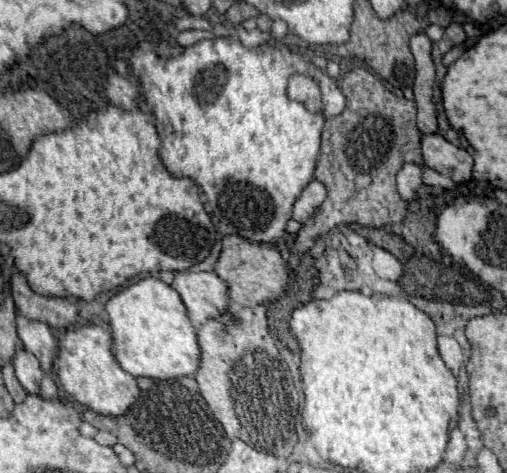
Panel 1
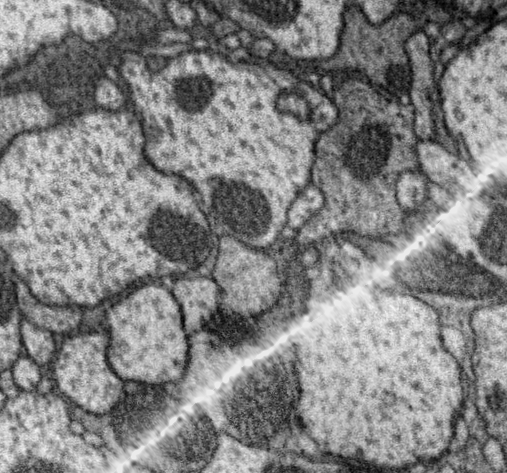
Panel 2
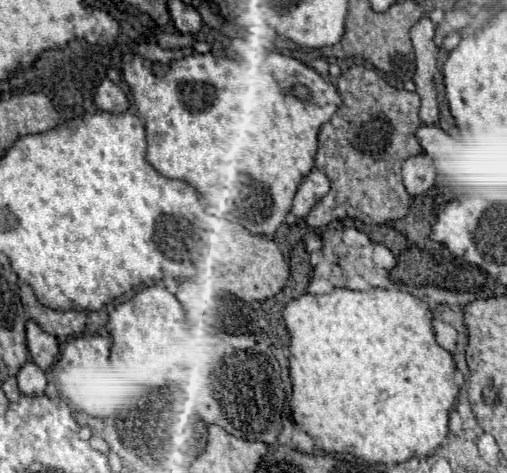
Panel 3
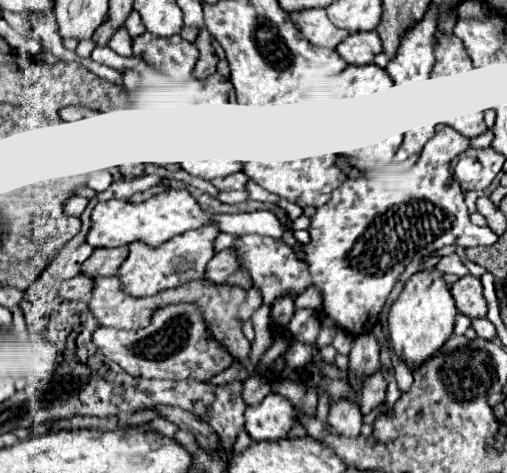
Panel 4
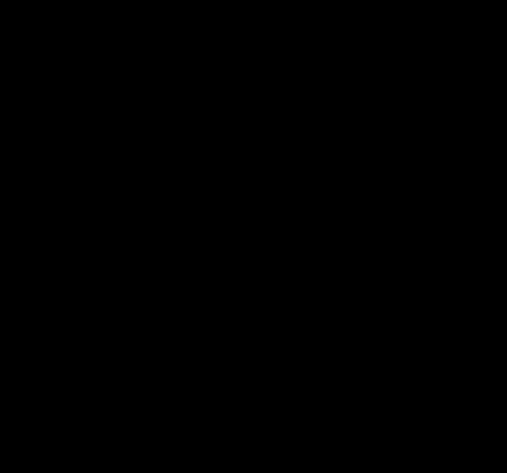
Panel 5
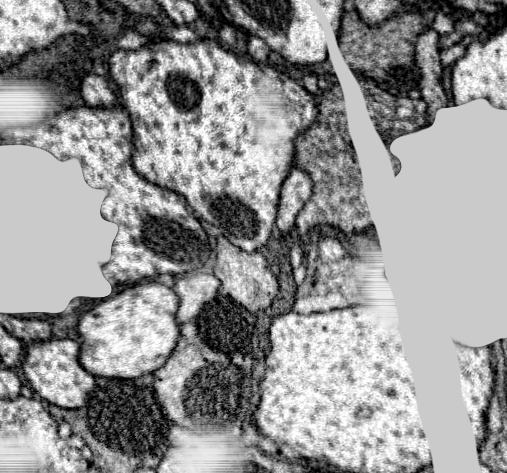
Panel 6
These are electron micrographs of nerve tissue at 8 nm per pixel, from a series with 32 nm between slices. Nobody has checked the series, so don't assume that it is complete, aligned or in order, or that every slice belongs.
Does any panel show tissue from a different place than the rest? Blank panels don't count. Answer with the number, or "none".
4

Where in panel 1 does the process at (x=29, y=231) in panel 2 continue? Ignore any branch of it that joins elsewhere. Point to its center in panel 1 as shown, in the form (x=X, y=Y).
(x=94, y=214)

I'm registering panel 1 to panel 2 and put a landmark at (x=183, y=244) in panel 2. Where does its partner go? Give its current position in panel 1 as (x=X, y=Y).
(x=183, y=242)

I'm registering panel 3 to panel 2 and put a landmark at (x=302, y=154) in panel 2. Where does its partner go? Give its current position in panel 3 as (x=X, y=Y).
(x=308, y=141)

